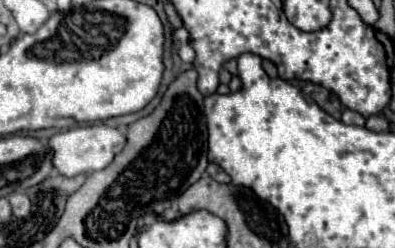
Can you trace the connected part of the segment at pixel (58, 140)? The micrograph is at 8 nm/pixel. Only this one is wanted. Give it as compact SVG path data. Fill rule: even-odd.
M95 124L95 126L81 126L81 128L71 128L65 132L55 134L49 144L55 150L53 156L53 166L59 174L63 176L77 176L77 174L89 174L95 170L103 170L107 168L113 158L125 148L125 134L115 128L115 126L107 126L107 124Z

